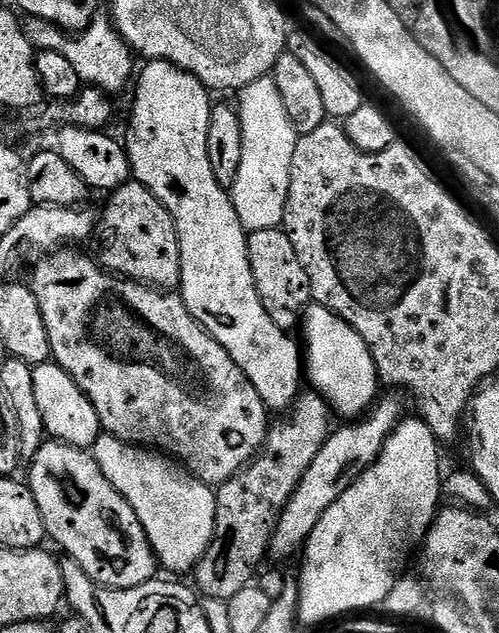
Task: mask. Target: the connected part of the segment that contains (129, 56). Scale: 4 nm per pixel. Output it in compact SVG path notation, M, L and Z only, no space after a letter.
M97 16L93 18L92 23L75 36L41 18L25 17L22 25L26 36L37 51L62 52L62 56L66 56L66 60L70 60L70 64L74 64L81 83L85 87L102 90L109 96L116 96L119 90L124 90L127 86L129 89L134 78L134 70L132 74L134 55L131 46L124 41L124 35L116 29L111 17Z

